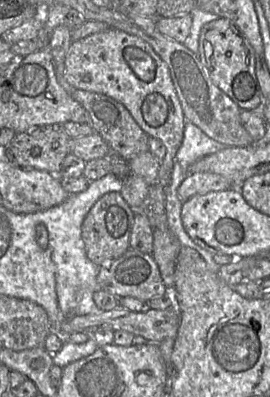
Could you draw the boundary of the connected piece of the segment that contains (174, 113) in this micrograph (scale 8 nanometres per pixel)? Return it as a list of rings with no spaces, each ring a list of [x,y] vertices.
[[[114,28],[91,34],[73,41],[70,45],[65,56],[64,81],[70,89],[101,93],[122,103],[149,137],[155,137],[164,144],[166,154],[160,164],[158,180],[163,185],[165,193],[165,186],[170,182],[175,155],[183,140],[186,118],[168,66],[154,49],[140,37]]]

